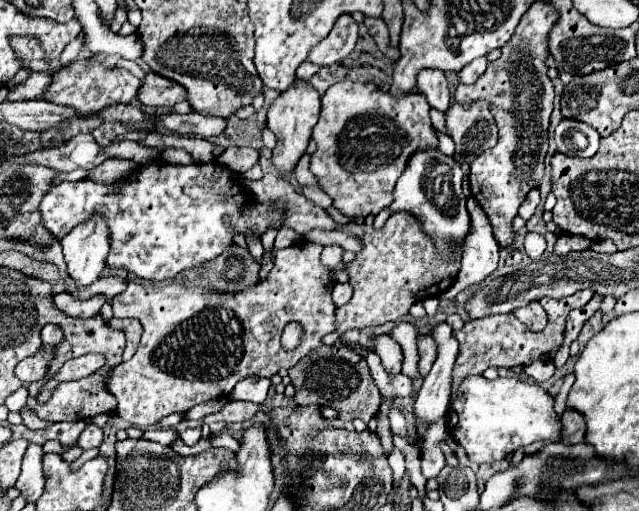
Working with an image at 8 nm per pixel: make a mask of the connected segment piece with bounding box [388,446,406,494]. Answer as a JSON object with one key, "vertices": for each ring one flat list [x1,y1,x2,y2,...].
{"vertices":[[394,446,391,454,388,456,388,463,393,472,393,494,395,494,397,488,399,487,397,481,404,476,406,471,404,455,396,446]]}

